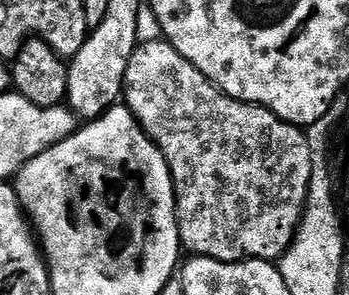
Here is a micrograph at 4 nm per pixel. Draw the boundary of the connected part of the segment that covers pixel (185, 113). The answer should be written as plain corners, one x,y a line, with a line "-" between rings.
165,40
156,42
139,42
132,52
132,60
128,60
128,72
124,91
125,105
129,106
136,121
142,126
142,131
158,146
158,151
166,158
170,175
174,181
174,195
176,196
176,216
178,217
178,235
183,247
194,256
208,256
212,260
225,262
243,262
246,258
265,258
267,260
281,259
282,253
294,242
298,226
302,222
302,213
306,207
308,188
312,180
312,160
314,153
310,147
307,131
300,126
280,120
268,108
257,106
254,102
241,102
228,96
213,82
200,72
172,44

